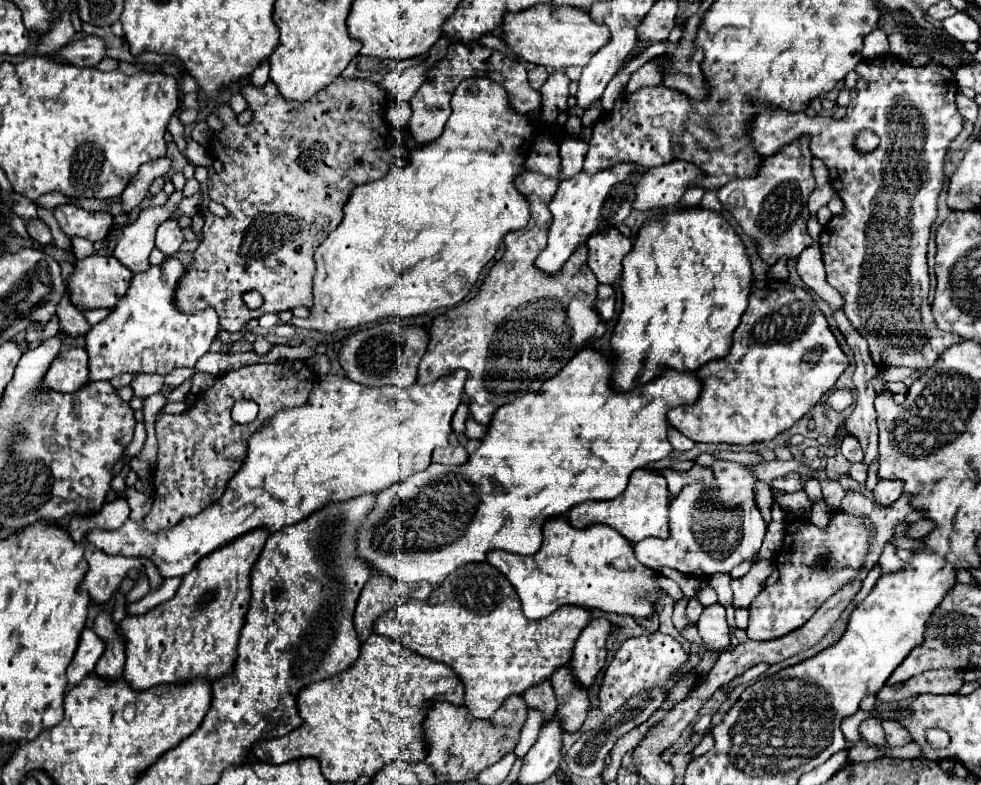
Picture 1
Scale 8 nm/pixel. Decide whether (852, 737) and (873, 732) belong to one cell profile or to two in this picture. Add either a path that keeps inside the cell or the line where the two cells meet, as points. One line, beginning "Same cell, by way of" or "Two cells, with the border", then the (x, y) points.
Two cells, with the border (860, 742), (860, 735), (858, 732), (859, 725), (866, 718), (870, 718), (870, 716)

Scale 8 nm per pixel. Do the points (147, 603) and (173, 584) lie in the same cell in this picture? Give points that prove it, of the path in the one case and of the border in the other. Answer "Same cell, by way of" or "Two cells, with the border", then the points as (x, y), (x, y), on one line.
Same cell, by way of (160, 595)

